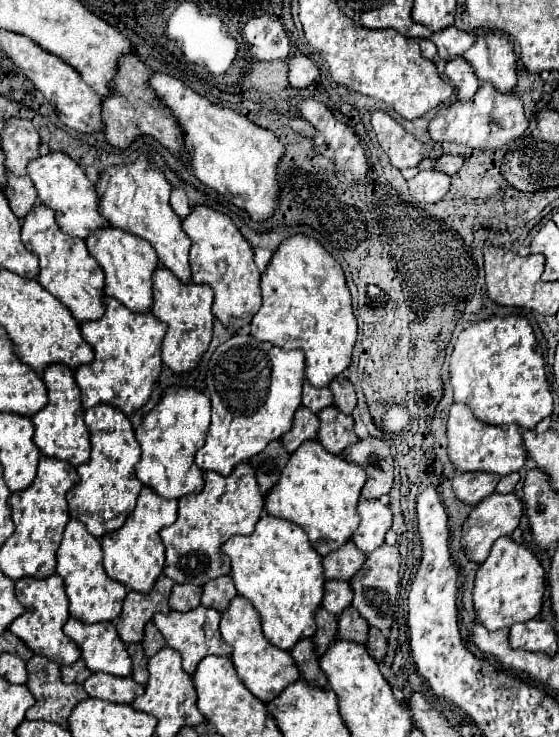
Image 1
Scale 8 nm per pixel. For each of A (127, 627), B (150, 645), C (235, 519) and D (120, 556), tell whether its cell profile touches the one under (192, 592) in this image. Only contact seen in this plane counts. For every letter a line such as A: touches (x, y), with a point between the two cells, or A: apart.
A: touches (169, 596)
B: apart
C: touches (188, 583)
D: apart

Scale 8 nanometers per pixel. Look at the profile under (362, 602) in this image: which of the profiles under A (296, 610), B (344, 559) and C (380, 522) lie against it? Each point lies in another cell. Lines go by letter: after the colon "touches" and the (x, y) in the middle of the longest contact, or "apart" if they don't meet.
A: apart
B: touches (358, 569)
C: touches (375, 548)

